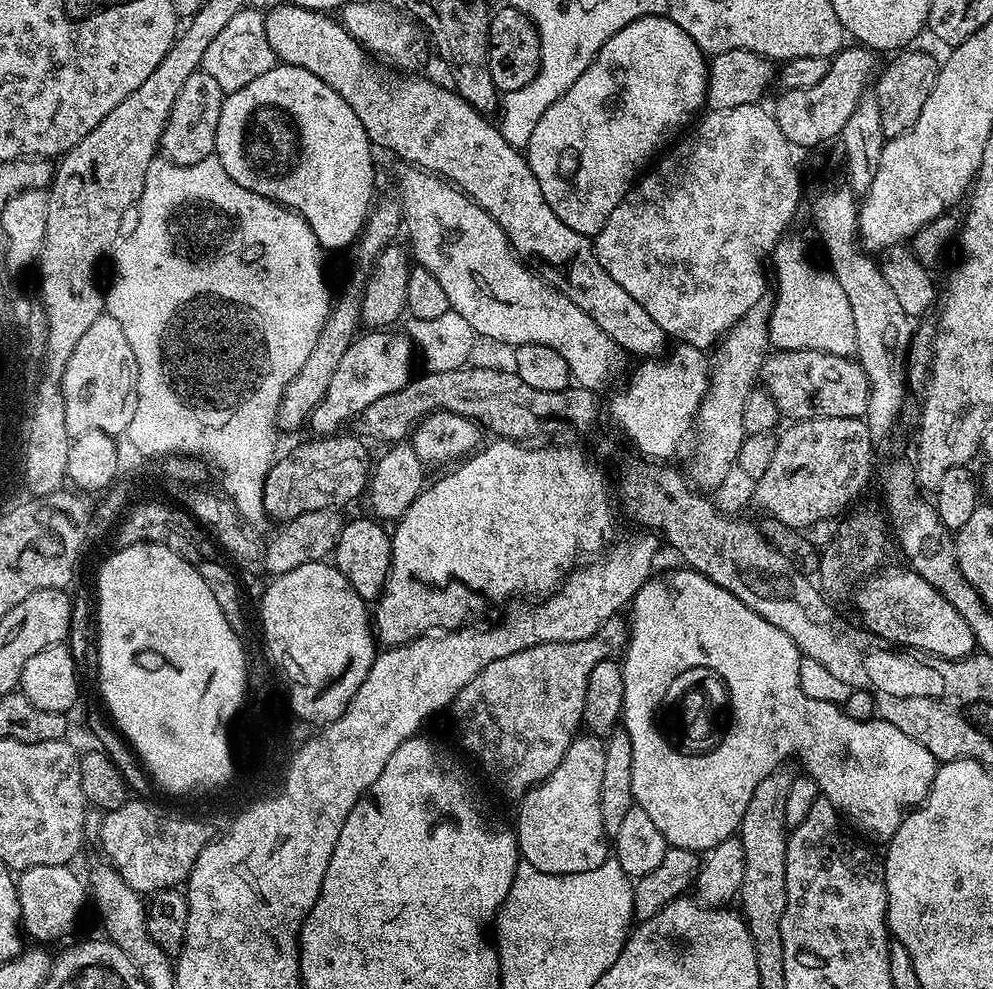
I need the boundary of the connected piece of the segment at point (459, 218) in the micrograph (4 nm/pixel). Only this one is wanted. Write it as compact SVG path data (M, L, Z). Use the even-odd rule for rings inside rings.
M408 166L403 169L405 172L400 176L400 193L398 199L402 209L402 228L412 239L410 243L410 256L419 267L430 270L430 274L434 274L434 278L443 286L446 298L448 299L448 307L451 311L457 312L466 318L470 326L473 328L475 335L482 338L485 336L488 340L493 340L496 344L509 344L515 346L517 344L541 344L542 346L550 346L550 350L558 350L558 354L562 354L562 358L566 358L566 366L570 366L570 374L573 381L579 387L591 388L593 390L601 390L620 372L620 367L626 361L626 353L614 342L614 338L610 338L610 334L606 334L606 330L602 330L602 326L598 326L598 322L594 322L594 318L590 318L590 314L586 314L586 310L582 310L579 306L574 306L574 302L570 302L570 298L566 298L566 294L559 292L553 284L548 284L533 272L513 250L512 244L506 238L506 234L502 230L502 226L498 226L498 222L494 222L494 218L490 218L490 214L486 214L486 210L482 210L482 206L478 206L478 202L474 202L466 193L460 191L454 184L448 183L442 176L435 176L432 172L425 172L415 166Z

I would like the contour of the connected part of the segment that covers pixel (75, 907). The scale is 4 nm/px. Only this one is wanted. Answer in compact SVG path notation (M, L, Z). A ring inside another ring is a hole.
M59 864L58 866L34 866L25 868L19 873L16 881L18 890L18 902L20 903L20 922L25 933L33 936L33 941L56 940L59 936L64 936L76 924L76 919L80 916L80 911L84 908L84 892L86 896L86 884L79 880L72 873L71 867Z

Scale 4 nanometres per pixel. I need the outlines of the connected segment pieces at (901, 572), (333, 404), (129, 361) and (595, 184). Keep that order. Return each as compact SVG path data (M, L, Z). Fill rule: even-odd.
M885 567L869 575L855 589L859 623L878 638L904 650L939 656L942 660L962 660L973 655L977 651L976 639L966 620L958 614L958 610L954 610L954 606L950 606L950 602L946 602L937 588L926 582L926 578L913 572L911 567L903 567Z
M368 330L357 335L352 345L342 354L342 362L338 362L338 370L334 370L334 378L330 382L330 390L326 390L326 398L318 402L312 411L310 427L316 436L331 436L339 433L344 423L355 421L370 402L378 402L386 394L394 394L408 385L413 379L412 352L414 344L407 335L392 332L396 330Z
M100 316L82 334L78 346L74 346L74 354L70 354L70 362L64 367L60 393L66 404L66 430L73 437L90 430L117 438L127 433L136 405L136 359L122 326L118 326L113 316Z
M665 14L638 18L634 22L630 22L630 26L622 26L622 30L618 30L618 34L609 38L602 46L602 50L598 50L594 62L590 62L590 66L586 66L586 70L582 70L578 82L574 82L574 86L570 86L570 90L566 90L566 94L562 94L562 98L558 98L558 102L554 102L554 106L550 106L550 110L546 110L546 114L542 114L542 118L538 120L538 126L534 126L534 134L530 134L526 155L534 178L538 178L538 186L542 186L542 198L546 198L546 202L550 202L550 210L554 210L554 214L558 214L558 218L562 218L562 222L566 222L566 226L570 226L570 230L578 230L578 234L589 238L596 237L602 230L602 226L606 226L606 218L610 218L610 214L614 214L614 206L618 206L618 202L622 202L624 195L632 189L633 184L639 181L645 169L697 119L696 111L700 107L702 109L705 107L707 98L708 60L706 53L696 45L694 38L690 38L690 34L686 34L686 30L682 30L682 26L678 26L678 22L674 22Z

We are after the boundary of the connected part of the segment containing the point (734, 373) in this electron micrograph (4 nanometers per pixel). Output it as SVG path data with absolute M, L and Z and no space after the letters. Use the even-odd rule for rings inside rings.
M765 294L762 298L758 298L758 302L754 302L754 306L750 306L750 310L746 310L746 314L734 325L732 329L729 330L728 335L723 337L719 341L718 349L720 348L720 353L717 354L716 360L711 361L710 364L710 375L708 377L708 393L702 398L702 402L698 406L698 410L696 411L696 419L694 421L694 437L696 436L696 449L692 452L692 461L688 464L688 472L686 471L686 476L689 481L697 489L700 490L708 490L704 488L709 488L709 490L715 490L719 484L722 482L726 474L730 472L730 470L734 467L736 463L736 458L738 456L738 450L742 450L742 442L745 438L745 430L742 426L742 410L746 406L746 398L749 394L752 393L752 389L757 387L758 381L760 379L760 371L762 370L762 366L764 365L764 359L768 357L768 353L770 351L770 345L768 343L768 319L770 318L770 314L772 313L772 301L773 297L771 295Z

